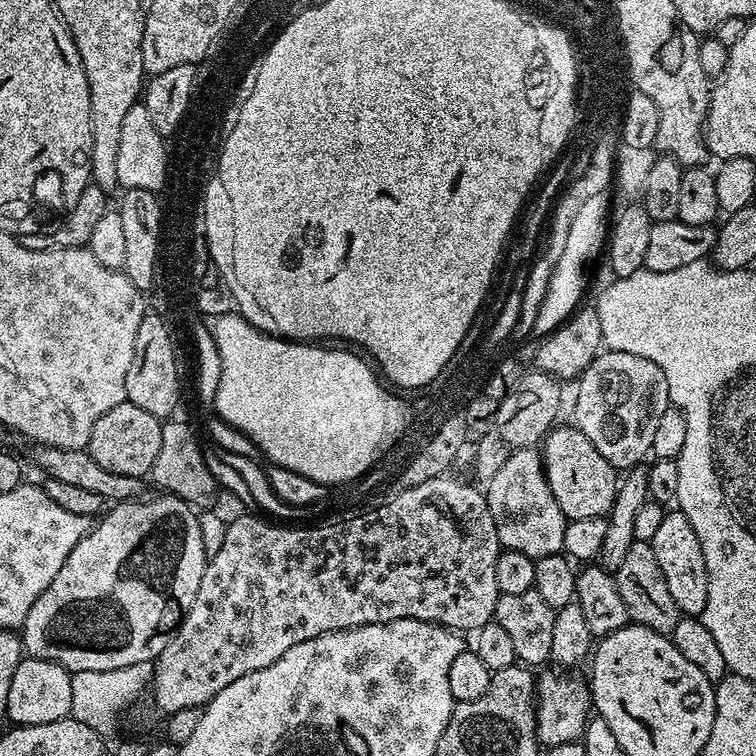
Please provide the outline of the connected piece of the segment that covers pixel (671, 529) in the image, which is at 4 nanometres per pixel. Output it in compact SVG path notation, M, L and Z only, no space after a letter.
M679 510L665 511L662 522L658 525L658 530L650 543L654 555L658 557L658 566L662 566L666 586L674 597L674 606L678 606L678 610L683 615L703 617L708 589L706 558L702 558L702 542L698 542L698 534L694 534L694 526L690 526L690 518L686 518Z

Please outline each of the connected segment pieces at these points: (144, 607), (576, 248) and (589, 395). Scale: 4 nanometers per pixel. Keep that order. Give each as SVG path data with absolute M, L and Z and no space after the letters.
M161 491L156 495L160 496L148 494L109 507L89 527L78 546L70 550L70 558L62 562L62 570L54 574L54 582L38 594L38 602L34 602L34 606L30 606L30 614L26 614L22 648L28 656L58 662L74 673L82 670L122 670L122 666L155 661L162 650L166 650L177 626L184 621L190 606L194 606L206 557L200 517L192 505L179 494Z
M597 186L594 188L594 194L583 204L571 223L566 248L554 266L553 276L546 282L545 288L548 289L545 290L544 297L536 308L536 317L532 320L532 332L536 338L543 338L555 332L561 324L568 321L577 308L581 307L583 300L580 299L584 296L584 287L590 284L590 269L601 259L609 231L610 192L607 187L604 189L604 186Z
M604 350L578 377L576 386L576 405L572 408L576 415L574 427L594 442L594 450L598 450L612 468L637 467L643 461L640 459L651 453L654 430L658 430L662 414L670 407L666 374L662 374L650 358Z

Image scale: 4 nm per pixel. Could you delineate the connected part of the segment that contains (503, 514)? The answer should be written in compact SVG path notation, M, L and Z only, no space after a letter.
M536 448L509 451L502 470L498 470L498 474L487 481L486 495L498 538L504 548L513 548L533 558L564 552L566 521L558 502L554 502L554 494L547 480L544 479L544 462Z

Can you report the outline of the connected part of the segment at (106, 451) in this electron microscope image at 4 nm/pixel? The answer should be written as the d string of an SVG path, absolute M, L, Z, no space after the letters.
M127 402L119 404L114 406L114 410L106 410L106 414L94 422L86 451L94 458L94 462L98 462L98 466L110 470L110 474L147 477L162 446L161 423L158 417L146 414L146 410L139 406Z

